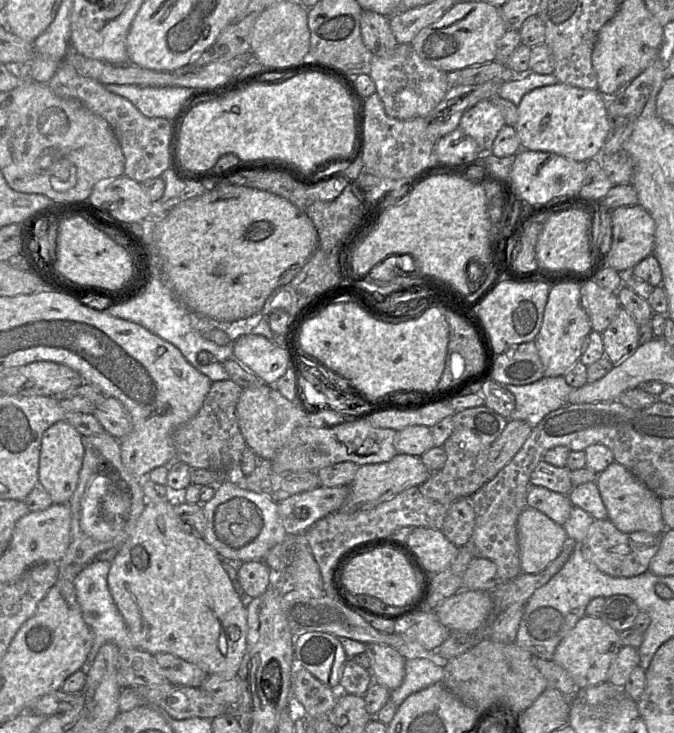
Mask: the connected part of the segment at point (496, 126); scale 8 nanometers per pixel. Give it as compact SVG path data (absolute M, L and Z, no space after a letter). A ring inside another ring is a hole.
M483 99L463 114L459 128L477 142L482 154L490 152L499 130L505 124L501 110L490 99Z

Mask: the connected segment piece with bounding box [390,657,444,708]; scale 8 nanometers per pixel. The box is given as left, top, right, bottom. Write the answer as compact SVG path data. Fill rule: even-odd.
M436 657L408 659L403 683L390 692L390 701L398 708L411 694L442 682L443 676L443 662Z

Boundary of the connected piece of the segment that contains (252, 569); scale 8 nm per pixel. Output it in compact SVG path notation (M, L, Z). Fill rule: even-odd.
M248 561L238 565L237 577L245 597L252 599L272 586L274 573L263 561Z

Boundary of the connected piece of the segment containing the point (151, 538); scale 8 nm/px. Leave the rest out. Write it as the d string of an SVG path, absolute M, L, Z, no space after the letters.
M176 500L146 504L132 533L119 547L118 554L111 562L111 567L107 575L108 588L126 623L135 648L147 651L153 655L157 653L170 653L198 666L208 675L218 674L225 679L231 679L237 676L246 651L248 625L245 599L234 589L228 574L222 566L222 558L217 551L203 537L193 535L184 530L182 523L176 515L175 504Z

